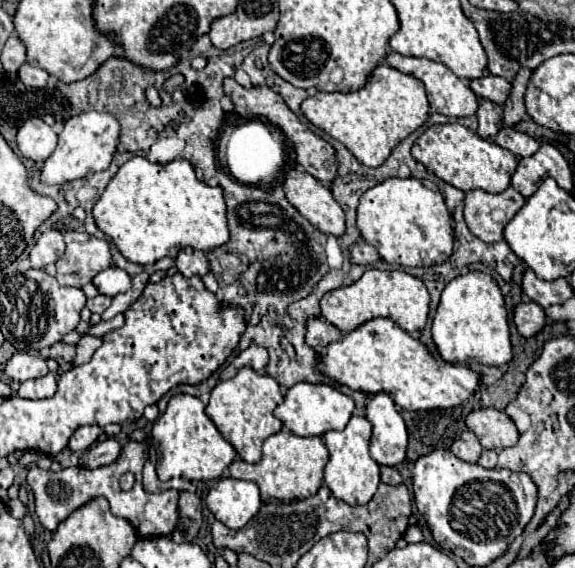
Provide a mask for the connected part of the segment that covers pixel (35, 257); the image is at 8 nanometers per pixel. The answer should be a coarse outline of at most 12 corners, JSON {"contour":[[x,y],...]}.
{"contour":[[47,230],[33,246],[31,268],[45,268],[65,252],[59,230]]}

